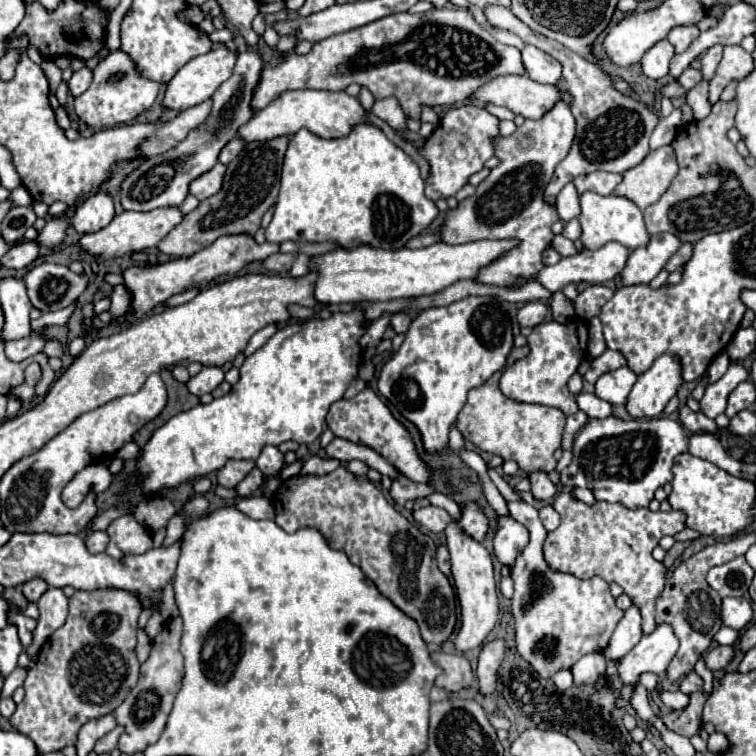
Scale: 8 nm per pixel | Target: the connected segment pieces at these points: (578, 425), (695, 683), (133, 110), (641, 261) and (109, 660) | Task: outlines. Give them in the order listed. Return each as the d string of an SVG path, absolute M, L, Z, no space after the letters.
M577 412L577 414L571 414L567 418L567 424L565 424L565 430L563 430L563 442L561 442L561 448L571 448L573 446L573 440L577 436L577 432L583 428L583 424L587 422L587 414L585 412Z
M691 672L689 676L683 678L683 682L681 682L681 692L693 694L693 692L699 692L701 686L703 686L703 678L701 678L697 672Z
M119 48L97 64L97 68L93 70L93 82L89 90L85 90L81 96L75 98L75 112L87 126L97 130L101 130L103 126L111 128L117 124L133 122L141 112L145 112L155 102L159 88L161 82L145 78L139 72L133 58Z
M669 232L651 236L649 244L631 252L625 270L621 272L621 284L649 284L667 264L667 260L681 248L681 240Z
M97 588L91 592L75 590L69 598L69 616L67 622L55 630L49 640L39 650L39 660L35 668L29 670L25 678L25 698L17 704L17 710L9 718L13 728L21 734L29 736L37 750L57 752L65 746L77 744L79 728L97 716L105 716L113 712L129 694L129 690L137 684L139 678L139 662L135 658L137 646L137 618L141 614L141 600L137 594L119 588Z

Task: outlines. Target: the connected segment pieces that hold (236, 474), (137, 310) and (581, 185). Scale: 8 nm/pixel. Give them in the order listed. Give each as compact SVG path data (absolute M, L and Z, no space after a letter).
M229 460L219 472L217 472L217 482L225 488L235 488L239 484L239 480L243 480L243 476L247 472L251 472L255 468L253 460Z
M229 234L229 236L219 236L211 246L203 248L201 252L197 252L189 258L171 260L171 262L157 264L157 266L129 266L123 272L125 286L133 292L133 316L129 320L143 316L153 306L165 302L173 294L183 292L185 288L203 288L207 282L211 282L213 278L217 278L221 274L235 276L249 262L265 260L267 256L271 256L275 252L279 252L279 244L269 244L269 242L257 244L255 238L249 234L235 234L235 236Z
M589 172L583 176L577 176L573 182L577 186L577 192L583 194L587 190L597 192L601 196L609 196L615 192L617 184L623 180L621 174L613 174L613 172Z

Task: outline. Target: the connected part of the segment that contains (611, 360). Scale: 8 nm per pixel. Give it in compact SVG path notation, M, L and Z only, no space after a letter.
M605 350L599 358L595 358L595 360L591 362L591 368L587 370L585 380L591 382L591 384L595 384L601 374L607 374L607 372L611 372L611 370L617 370L617 368L621 368L621 366L627 366L625 356L623 356L621 352L617 352L617 350Z

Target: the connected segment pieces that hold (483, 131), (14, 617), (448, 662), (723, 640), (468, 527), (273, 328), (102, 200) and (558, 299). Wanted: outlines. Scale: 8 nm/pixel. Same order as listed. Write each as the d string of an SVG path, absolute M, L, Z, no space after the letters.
M473 104L449 108L433 134L425 138L423 146L417 148L431 166L431 174L425 180L425 194L431 200L455 196L457 190L467 184L469 176L479 172L483 164L495 154L495 138L499 138L499 118L485 108Z
M13 604L9 606L9 622L13 622L19 628L19 640L23 644L23 648L29 648L33 642L33 630L35 630L37 622L33 618L27 618L25 614L21 614Z
M435 650L435 652L431 652L431 658L443 670L435 680L435 686L445 688L447 692L459 692L459 690L475 684L475 680L477 680L475 672L471 670L471 664L465 656L445 654L441 650Z
M723 626L717 634L715 634L715 642L719 644L737 644L741 632L735 630L735 628L729 628L729 626Z
M469 504L465 510L463 510L463 518L459 520L459 526L461 530L475 538L475 540L483 540L485 532L487 532L487 518L485 514L479 510L479 506L475 504Z
M269 324L269 326L265 326L265 328L261 328L257 334L253 334L253 338L249 340L249 344L247 344L247 348L245 348L245 356L251 356L253 352L257 352L273 334L277 332L277 324Z
M97 192L77 208L73 216L73 228L79 234L93 234L105 228L113 220L113 216L113 198L105 192Z
M555 292L553 294L551 310L553 310L553 318L555 320L571 320L571 318L575 318L573 304L567 300L567 296L563 292Z

